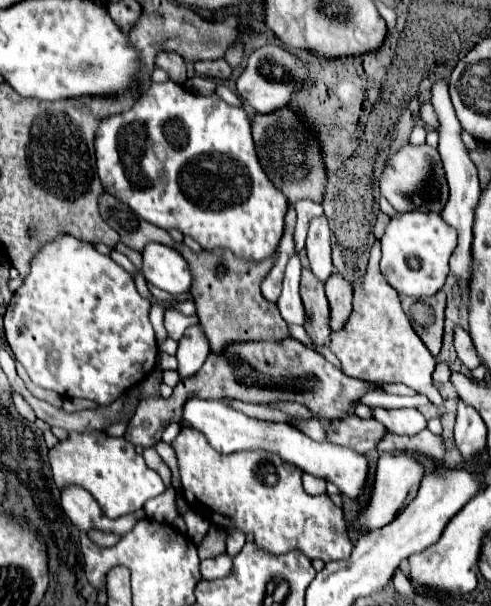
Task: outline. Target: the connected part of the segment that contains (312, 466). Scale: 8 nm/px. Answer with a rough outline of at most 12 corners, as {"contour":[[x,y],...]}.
{"contour":[[190,399],[184,421],[220,453],[266,451],[354,501],[368,459],[288,423]]}

